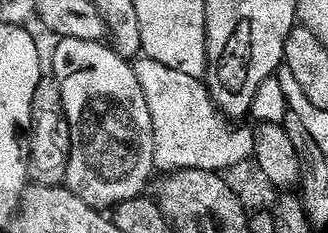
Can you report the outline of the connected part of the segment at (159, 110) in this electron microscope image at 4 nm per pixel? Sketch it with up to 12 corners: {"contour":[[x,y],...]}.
{"contour":[[133,70],[158,170],[221,173],[237,137],[202,78]]}

